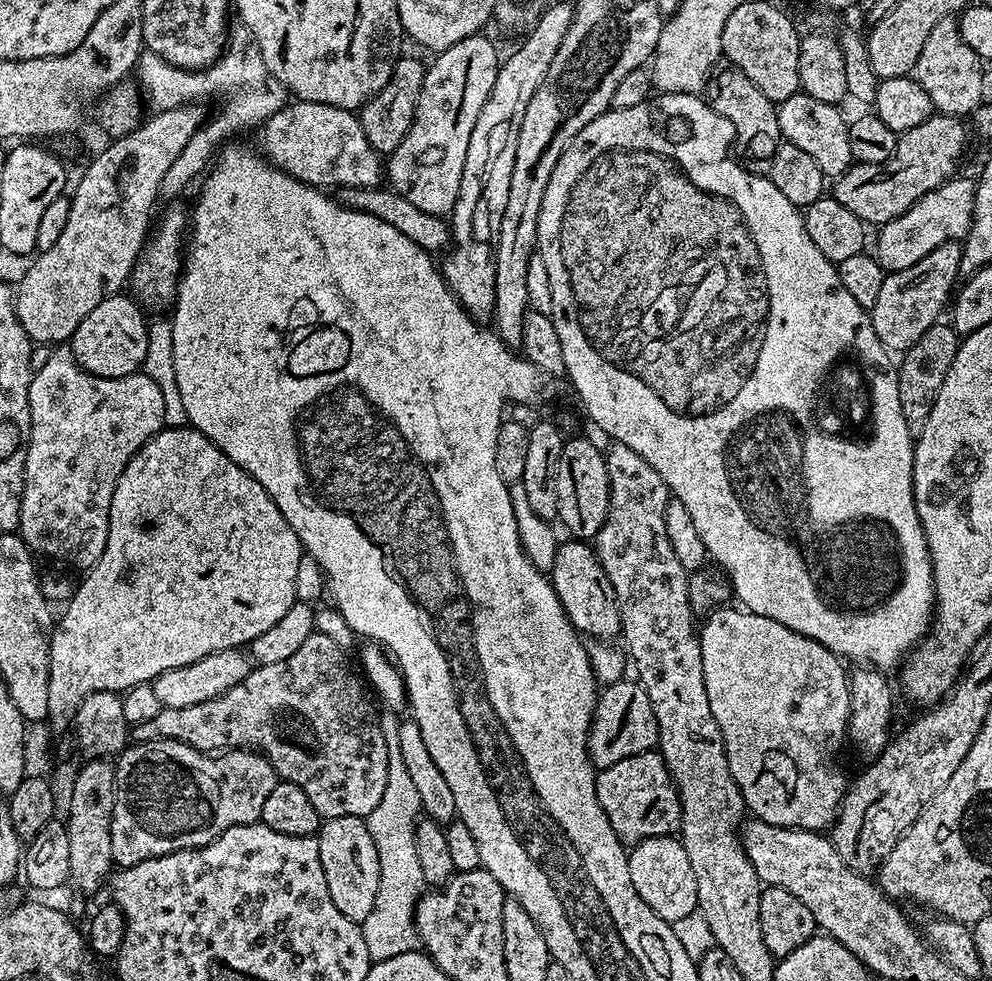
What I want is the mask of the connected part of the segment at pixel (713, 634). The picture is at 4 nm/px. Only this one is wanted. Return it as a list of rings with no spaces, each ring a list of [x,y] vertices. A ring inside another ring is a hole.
[[[725,606],[717,608],[715,612],[707,613],[705,620],[708,621],[705,622],[704,628],[702,624],[698,635],[702,650],[702,674],[706,682],[706,694],[710,698],[710,710],[722,730],[730,774],[734,778],[734,782],[738,782],[738,790],[744,799],[744,807],[755,819],[774,826],[804,828],[808,832],[831,829],[846,791],[844,772],[836,765],[836,755],[839,754],[840,747],[846,744],[848,715],[850,714],[850,694],[848,693],[850,676],[847,671],[844,673],[845,661],[832,653],[826,646],[822,646],[822,642],[814,642],[814,638],[798,634],[794,630],[782,626],[782,622],[774,622],[774,618],[762,618],[753,612],[732,607]]]

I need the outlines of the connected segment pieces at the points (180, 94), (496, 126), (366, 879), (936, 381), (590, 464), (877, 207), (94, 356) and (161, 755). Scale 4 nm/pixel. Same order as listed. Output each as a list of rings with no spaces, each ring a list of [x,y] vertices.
[[[145,50],[140,54],[140,63],[134,69],[134,76],[137,76],[135,79],[138,81],[138,87],[147,107],[149,104],[156,112],[165,112],[183,104],[204,102],[207,101],[207,96],[225,96],[220,113],[213,120],[211,117],[188,139],[182,154],[178,158],[174,158],[174,166],[170,166],[170,170],[166,170],[160,183],[160,196],[164,198],[166,196],[172,196],[168,198],[179,197],[176,195],[196,175],[199,177],[209,167],[210,160],[207,160],[207,156],[215,157],[221,145],[235,137],[232,136],[235,132],[240,132],[243,128],[253,127],[252,129],[255,129],[269,117],[278,114],[278,110],[282,110],[290,100],[288,89],[270,79],[262,54],[255,50],[249,50],[249,52],[225,51],[224,55],[215,60],[208,68],[199,70],[179,68],[168,64],[158,54]]]
[[[549,3],[535,24],[527,29],[525,36],[528,37],[505,60],[503,57],[496,70],[494,90],[490,90],[486,106],[482,106],[482,114],[478,114],[478,122],[474,122],[474,134],[470,134],[466,166],[462,166],[462,186],[458,190],[458,202],[450,213],[450,247],[447,249],[448,257],[444,264],[442,260],[442,275],[449,290],[455,294],[456,301],[477,322],[487,321],[494,306],[496,239],[502,226],[502,214],[506,210],[506,198],[510,198],[510,174],[514,174],[514,154],[518,154],[518,130],[522,130],[522,118],[526,118],[526,106],[530,106],[530,98],[534,98],[538,86],[542,86],[544,79],[553,71],[558,46],[562,44],[562,38],[566,38],[566,30],[570,30],[573,11],[571,3]]]
[[[361,817],[330,818],[321,823],[316,836],[318,854],[322,858],[322,874],[326,874],[326,890],[330,890],[330,899],[346,918],[361,925],[374,910],[374,898],[378,898],[380,867],[378,850],[374,850],[374,838],[370,838],[367,823]]]
[[[937,322],[899,357],[898,398],[902,398],[902,414],[914,438],[922,434],[926,418],[930,418],[930,410],[934,410],[934,398],[938,398],[938,390],[942,390],[942,382],[946,382],[946,373],[954,362],[954,354],[958,354],[960,342],[961,337],[951,323]]]
[[[582,438],[565,439],[562,446],[562,458],[558,458],[558,520],[564,523],[569,537],[585,542],[591,541],[602,530],[608,517],[608,503],[612,484],[608,480],[608,461],[605,453],[594,450],[590,442]]]
[[[934,114],[926,122],[914,126],[914,130],[899,133],[894,154],[881,164],[858,164],[846,169],[835,177],[830,195],[842,202],[846,210],[858,214],[858,218],[868,226],[879,226],[906,214],[922,194],[930,194],[938,186],[957,175],[956,167],[964,156],[968,144],[969,129],[964,129],[965,121],[959,116]]]
[[[117,294],[98,302],[98,306],[82,318],[78,330],[74,330],[70,347],[76,361],[90,374],[122,378],[143,369],[147,341],[148,320],[140,305],[131,295]]]
[[[141,740],[125,748],[115,761],[116,801],[114,802],[114,814],[112,815],[112,825],[110,826],[110,846],[112,847],[113,865],[120,868],[129,868],[138,862],[146,862],[150,858],[158,858],[178,850],[201,848],[210,842],[214,842],[214,838],[221,836],[228,828],[257,823],[260,820],[262,806],[266,803],[270,790],[274,790],[274,786],[278,782],[278,777],[272,768],[271,762],[255,750],[232,750],[224,758],[224,761],[220,761],[220,758],[213,758],[209,753],[200,752],[196,748],[191,748],[188,744],[183,744],[177,740]]]

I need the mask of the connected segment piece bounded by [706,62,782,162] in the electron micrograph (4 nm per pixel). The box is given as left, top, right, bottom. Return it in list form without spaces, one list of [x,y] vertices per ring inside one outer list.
[[[727,62],[721,63],[708,78],[706,99],[715,112],[722,114],[722,118],[726,118],[726,122],[734,126],[734,148],[737,153],[741,152],[739,155],[745,161],[771,160],[774,150],[778,150],[782,142],[777,105],[770,98],[766,98],[766,94],[762,94],[762,90],[758,90],[758,86],[750,82],[750,78],[746,78],[742,70]]]

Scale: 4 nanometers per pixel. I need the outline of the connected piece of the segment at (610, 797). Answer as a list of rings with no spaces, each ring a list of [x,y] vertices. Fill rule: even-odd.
[[[659,751],[622,758],[622,762],[614,762],[614,766],[599,769],[596,793],[598,806],[602,806],[614,834],[625,845],[635,846],[650,838],[670,836],[679,829],[680,795]]]

